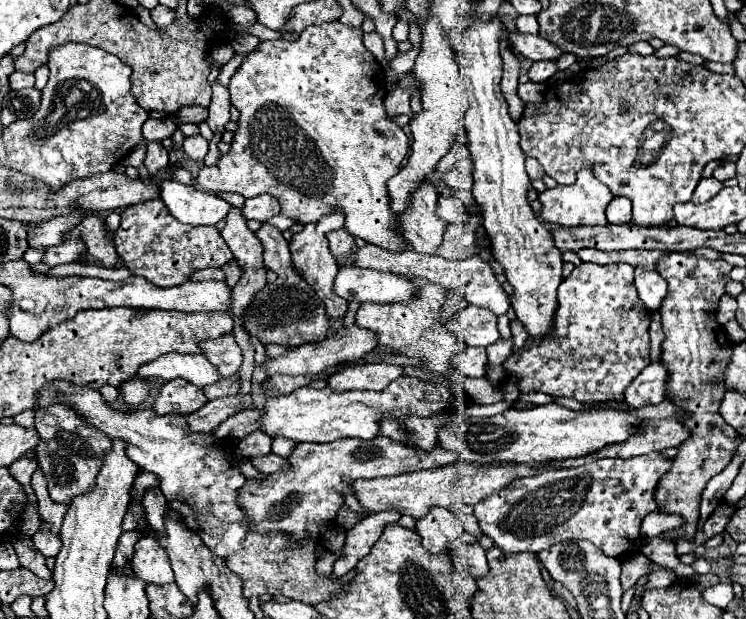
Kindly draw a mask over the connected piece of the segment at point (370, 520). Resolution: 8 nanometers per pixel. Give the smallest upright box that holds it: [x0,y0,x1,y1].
[330,513,400,579]

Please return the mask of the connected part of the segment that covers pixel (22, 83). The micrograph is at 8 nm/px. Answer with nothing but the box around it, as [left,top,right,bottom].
[10,71,34,91]

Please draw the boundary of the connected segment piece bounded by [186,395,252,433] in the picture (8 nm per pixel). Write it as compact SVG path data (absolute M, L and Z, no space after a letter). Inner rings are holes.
M232 395L232 397L208 401L196 413L188 413L186 415L188 429L192 433L212 433L222 421L226 421L230 415L238 413L244 405L252 405L252 397L250 395L244 395L244 397Z

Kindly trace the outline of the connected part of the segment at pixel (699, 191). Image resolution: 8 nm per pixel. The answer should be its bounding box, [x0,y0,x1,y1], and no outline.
[692,177,724,203]

